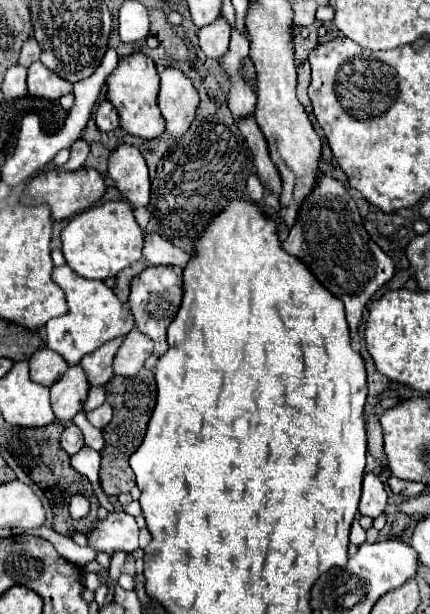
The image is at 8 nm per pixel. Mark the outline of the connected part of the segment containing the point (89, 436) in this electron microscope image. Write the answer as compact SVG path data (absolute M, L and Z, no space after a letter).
M79 412L73 422L81 428L81 432L83 432L83 436L85 436L85 444L87 444L89 448L101 452L101 450L103 450L103 436L101 436L101 432L99 432L97 428L93 428L93 426L87 422L85 412Z

